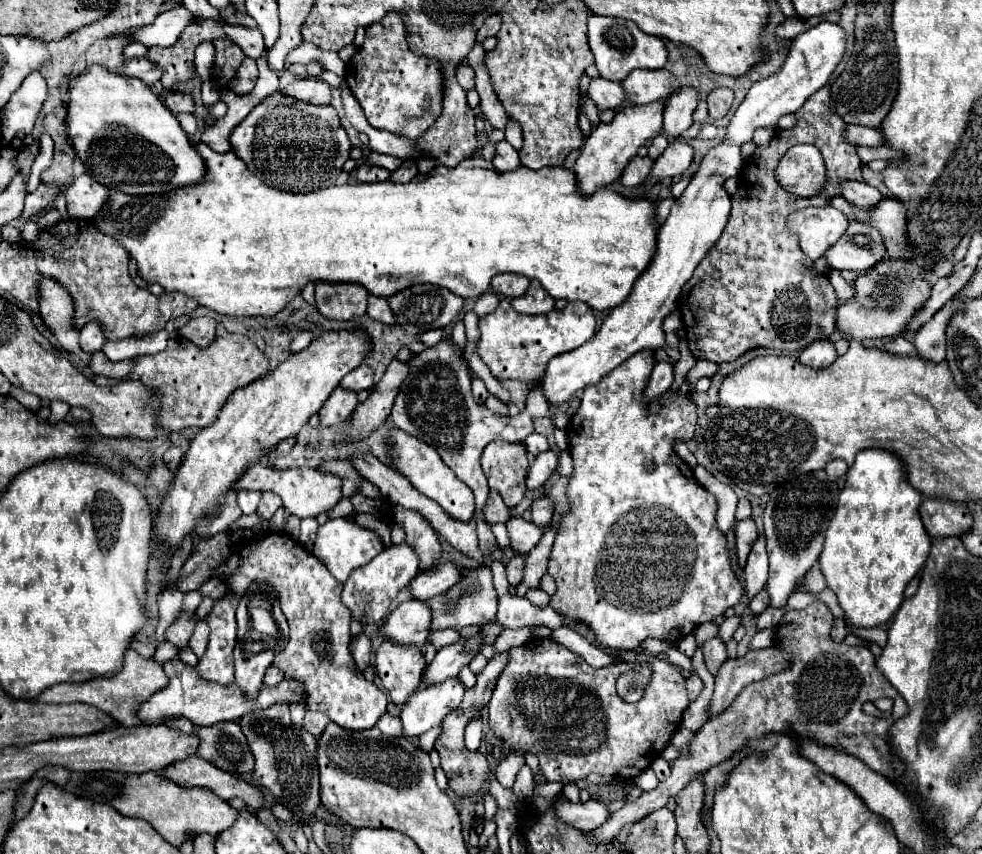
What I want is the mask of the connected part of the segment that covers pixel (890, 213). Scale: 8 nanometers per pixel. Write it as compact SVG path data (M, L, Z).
M881 199L877 203L877 207L873 207L871 211L861 211L857 207L853 207L853 209L855 209L857 221L869 223L881 231L881 235L885 239L887 255L891 259L905 257L905 261L909 261L909 257L915 257L907 249L909 241L905 241L905 205L901 205L901 201Z

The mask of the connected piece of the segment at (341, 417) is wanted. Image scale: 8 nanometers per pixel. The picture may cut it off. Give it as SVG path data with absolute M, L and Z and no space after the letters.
M337 387L325 399L325 405L319 409L321 425L341 425L341 423L345 423L353 415L357 403L359 401L357 401L357 393L355 391Z

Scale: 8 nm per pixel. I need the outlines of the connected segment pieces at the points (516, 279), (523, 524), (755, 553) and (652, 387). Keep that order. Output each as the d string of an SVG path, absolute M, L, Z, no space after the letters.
M503 273L503 275L493 277L491 287L497 295L513 299L513 297L521 297L527 291L529 279L521 277L521 275L513 275L513 273Z
M511 517L507 523L507 531L511 537L511 551L515 553L529 553L545 533L545 529L533 525L531 521L525 521L521 517Z
M759 535L755 541L747 565L745 565L745 595L747 599L753 599L763 587L765 577L769 575L769 563L767 563L767 551L765 551L765 535Z
M655 363L645 395L649 399L651 397L659 397L665 391L669 391L671 385L673 385L673 363Z

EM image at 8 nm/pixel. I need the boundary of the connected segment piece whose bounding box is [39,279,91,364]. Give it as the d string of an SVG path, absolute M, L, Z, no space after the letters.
M45 279L39 283L41 293L41 317L45 325L53 331L61 347L69 353L75 353L88 364L91 354L84 353L79 347L79 329L73 329L73 301L61 285L53 279Z

